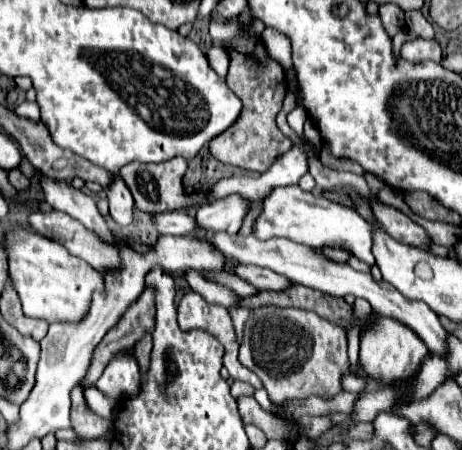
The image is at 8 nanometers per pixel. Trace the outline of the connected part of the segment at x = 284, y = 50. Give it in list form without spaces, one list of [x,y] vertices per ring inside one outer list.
[[[265,27],[265,31],[261,33],[261,41],[265,43],[267,53],[269,53],[273,59],[277,59],[277,63],[283,65],[285,73],[289,73],[289,69],[293,67],[289,39],[285,39],[285,37],[281,35],[281,31],[273,31],[271,27]]]

